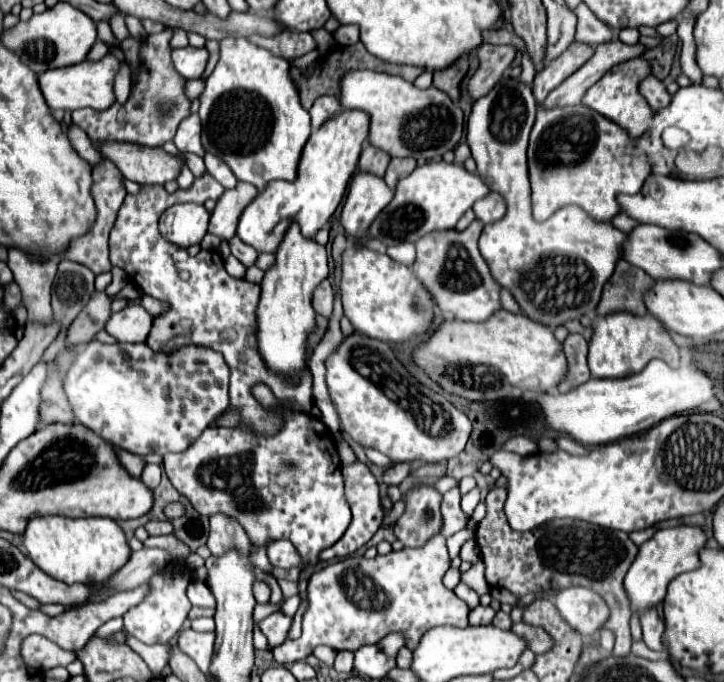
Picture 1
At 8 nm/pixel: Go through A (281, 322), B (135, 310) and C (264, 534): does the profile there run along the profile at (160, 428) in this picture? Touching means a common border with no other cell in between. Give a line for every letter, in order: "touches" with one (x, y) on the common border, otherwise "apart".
A: apart
B: touches (131, 342)
C: touches (191, 443)

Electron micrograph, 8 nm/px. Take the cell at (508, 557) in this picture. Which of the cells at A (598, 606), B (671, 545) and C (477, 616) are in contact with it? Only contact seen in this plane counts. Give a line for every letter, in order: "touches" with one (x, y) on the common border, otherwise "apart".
A: touches (596, 593)
B: touches (623, 581)
C: apart

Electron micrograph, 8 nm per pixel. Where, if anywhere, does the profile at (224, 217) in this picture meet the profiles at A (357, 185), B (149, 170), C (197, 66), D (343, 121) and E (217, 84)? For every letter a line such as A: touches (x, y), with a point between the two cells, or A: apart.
A: apart
B: apart
C: apart
D: touches (243, 211)
E: touches (251, 184)

